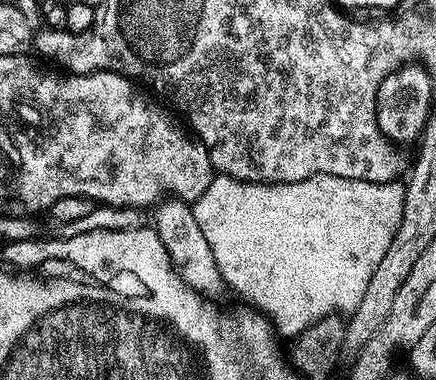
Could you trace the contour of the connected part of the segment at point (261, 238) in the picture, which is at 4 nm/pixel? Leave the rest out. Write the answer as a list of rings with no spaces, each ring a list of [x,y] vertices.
[[[219,174],[209,186],[209,190],[205,190],[201,198],[194,200],[193,207],[197,226],[201,226],[201,234],[205,234],[209,242],[209,250],[213,250],[213,258],[217,258],[217,270],[221,270],[224,285],[230,291],[232,288],[233,291],[244,296],[248,300],[246,302],[248,305],[267,316],[282,337],[294,338],[300,336],[310,324],[316,324],[332,314],[339,314],[335,312],[344,312],[344,314],[354,312],[365,294],[365,286],[369,286],[369,278],[373,278],[373,272],[377,270],[377,266],[381,266],[381,258],[385,258],[385,252],[389,250],[401,226],[403,195],[400,189],[402,186],[403,184],[399,182],[378,184],[353,178],[337,178],[333,174],[317,174],[301,182],[289,182],[288,184],[250,184],[248,180],[235,180],[232,176]]]

